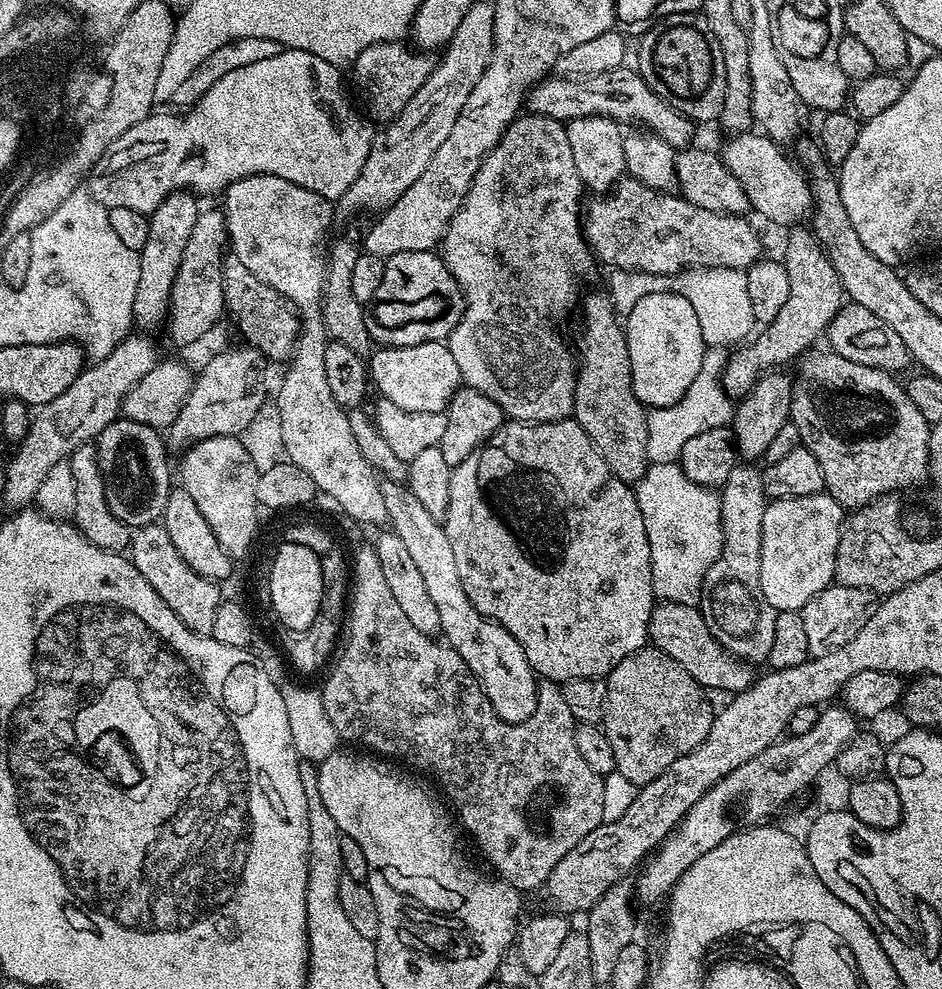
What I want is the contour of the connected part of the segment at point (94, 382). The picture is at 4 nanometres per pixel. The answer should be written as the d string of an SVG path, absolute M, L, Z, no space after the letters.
M129 334L123 342L114 346L114 350L106 358L89 363L84 371L78 374L78 378L70 382L70 387L62 390L58 398L54 398L54 402L46 402L35 409L31 417L29 432L24 440L19 442L15 449L17 452L13 454L12 461L9 462L8 469L4 472L4 500L9 504L9 509L27 509L35 501L38 486L42 486L42 478L50 474L51 468L65 463L78 446L95 441L100 432L106 430L106 426L110 426L121 415L120 406L126 394L138 381L146 378L146 374L150 374L150 370L158 363L156 348L148 336L151 335Z

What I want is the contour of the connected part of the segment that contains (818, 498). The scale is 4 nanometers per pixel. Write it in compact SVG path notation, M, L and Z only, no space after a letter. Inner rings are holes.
M827 491L806 494L802 498L772 500L762 514L762 562L760 585L766 602L777 612L800 612L810 598L814 598L836 579L836 555L840 534L846 523L846 509Z

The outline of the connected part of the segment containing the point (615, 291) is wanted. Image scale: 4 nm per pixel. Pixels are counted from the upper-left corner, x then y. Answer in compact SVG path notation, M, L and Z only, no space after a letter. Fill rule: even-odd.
M728 267L687 268L673 276L652 275L649 272L632 272L624 269L613 269L608 286L613 304L617 309L625 309L639 295L648 292L674 292L684 297L694 308L698 324L702 329L705 345L709 347L728 348L745 341L753 333L756 323L750 296L747 293L747 273L743 269ZM753 328L753 330L752 330ZM746 337L746 338L745 338Z

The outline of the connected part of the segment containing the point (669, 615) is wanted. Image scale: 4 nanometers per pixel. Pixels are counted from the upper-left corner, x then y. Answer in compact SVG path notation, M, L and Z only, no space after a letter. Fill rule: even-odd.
M657 603L652 609L648 639L655 647L670 654L670 658L674 658L674 662L678 662L678 666L682 666L686 674L690 674L690 678L697 680L700 687L705 690L717 688L720 692L735 694L746 691L752 684L753 665L735 656L734 653L727 652L717 642L714 634L710 634L699 607L690 604Z

